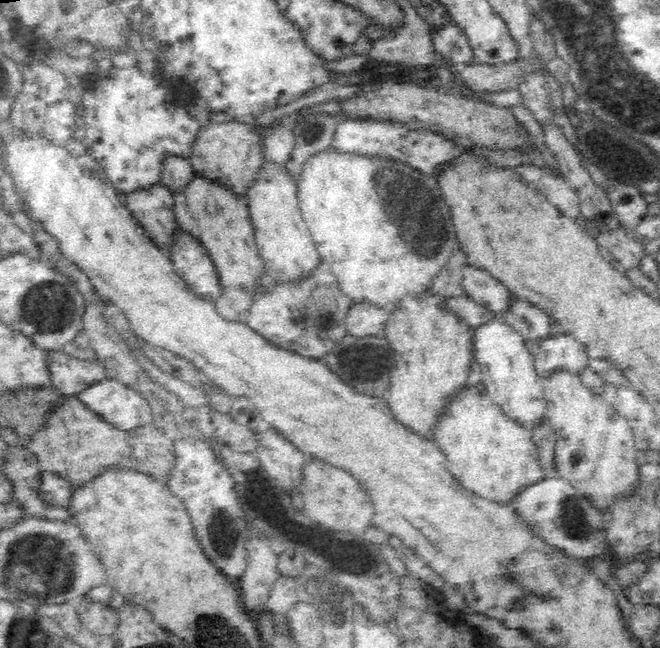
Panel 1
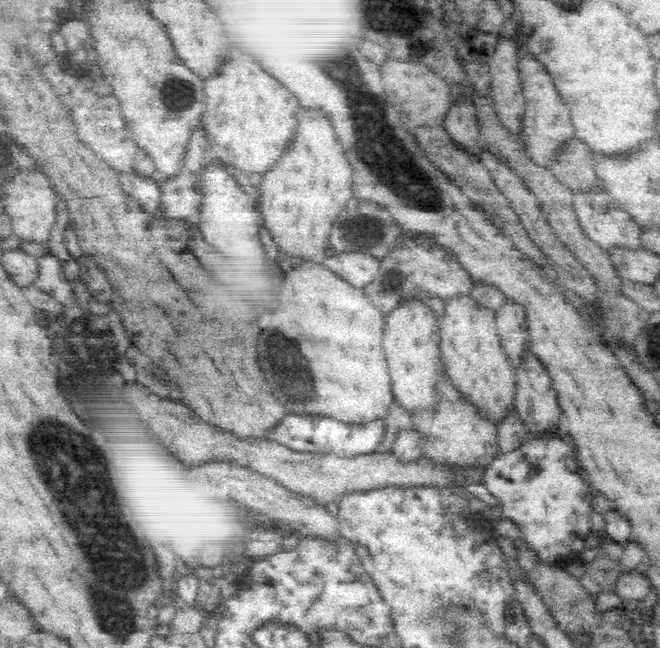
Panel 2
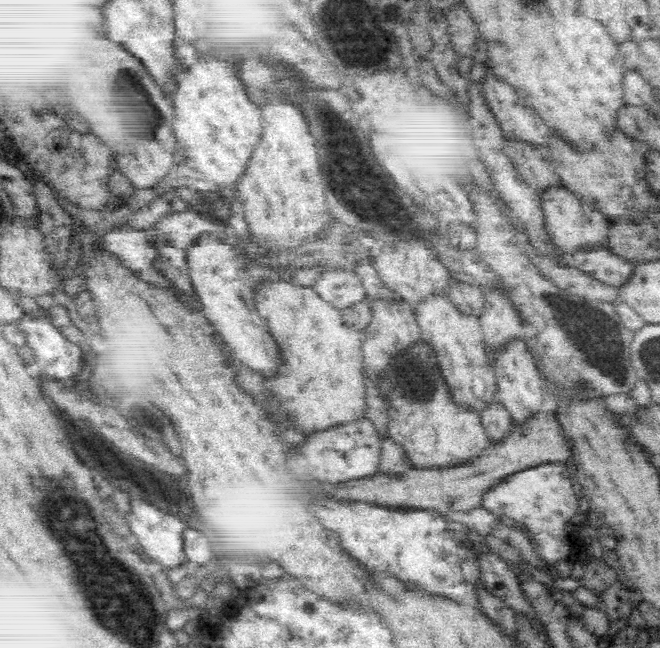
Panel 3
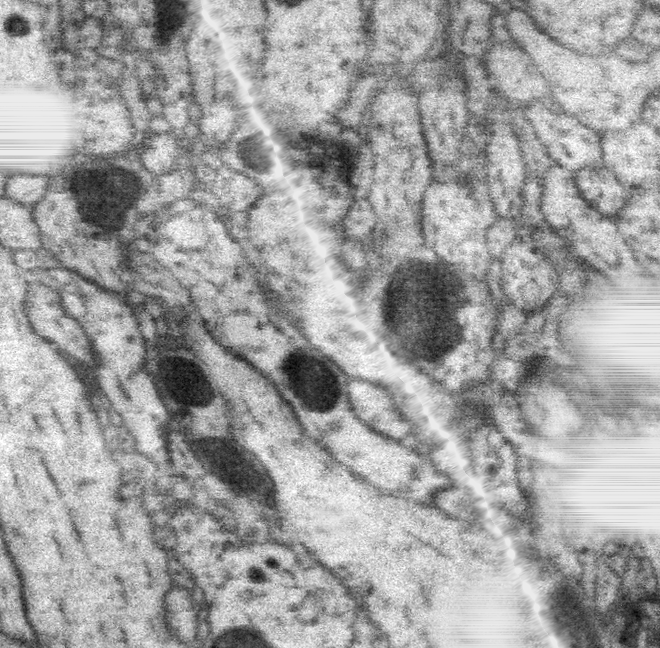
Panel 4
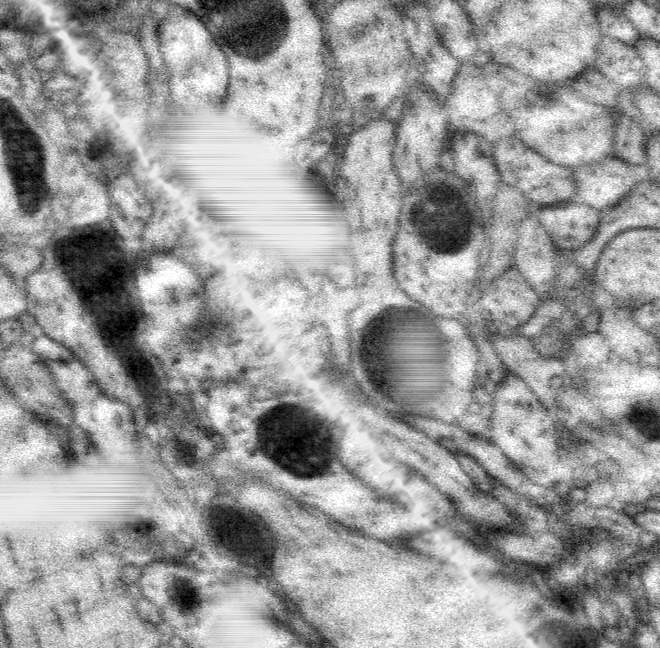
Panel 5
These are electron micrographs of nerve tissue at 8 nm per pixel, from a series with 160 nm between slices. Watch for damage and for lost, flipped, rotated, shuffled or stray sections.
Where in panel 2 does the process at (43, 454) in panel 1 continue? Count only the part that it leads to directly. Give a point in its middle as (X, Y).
(643, 181)

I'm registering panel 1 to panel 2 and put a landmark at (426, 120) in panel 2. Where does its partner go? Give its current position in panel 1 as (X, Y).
(326, 485)

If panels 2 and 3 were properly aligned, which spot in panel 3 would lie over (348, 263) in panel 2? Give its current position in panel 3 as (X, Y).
(330, 291)

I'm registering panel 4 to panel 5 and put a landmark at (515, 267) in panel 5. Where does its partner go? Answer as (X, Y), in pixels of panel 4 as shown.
(540, 226)

